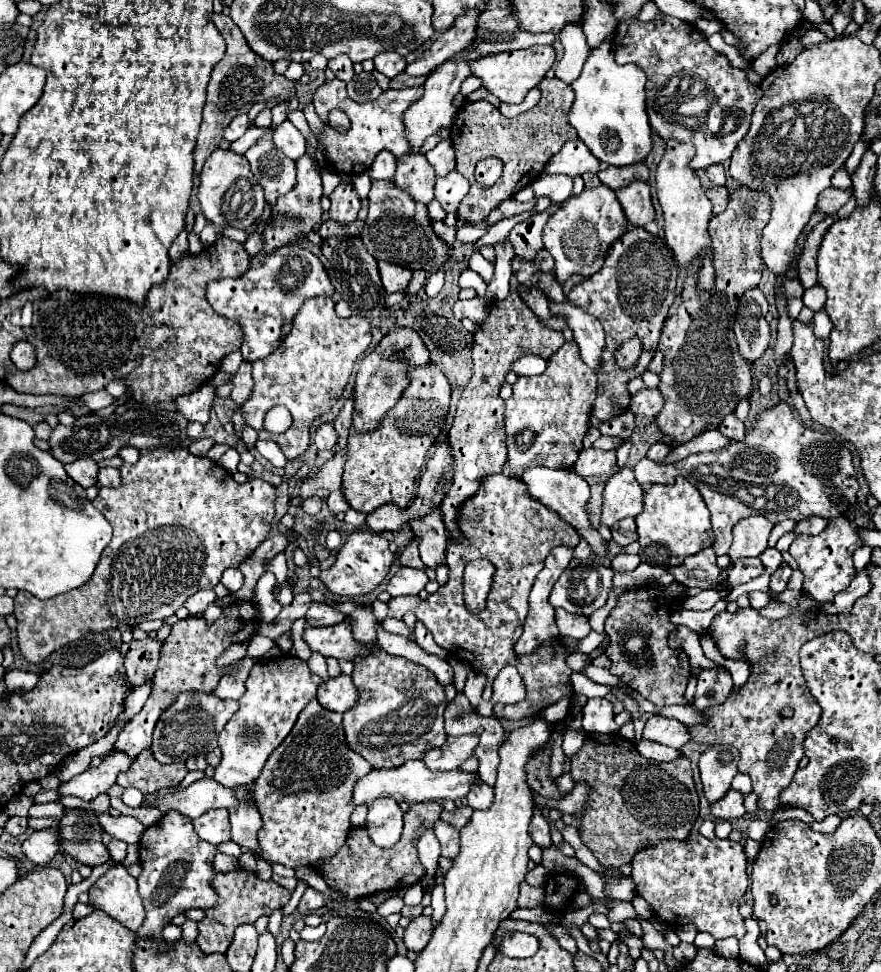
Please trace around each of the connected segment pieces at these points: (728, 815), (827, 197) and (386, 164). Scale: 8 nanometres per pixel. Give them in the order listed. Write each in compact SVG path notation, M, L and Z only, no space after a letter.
M729 789L723 799L715 801L711 805L711 813L717 819L737 819L737 817L743 817L747 813L747 809L743 805L743 793L735 791L735 789Z
M829 187L819 195L819 203L817 203L817 211L835 217L837 211L847 203L847 199L851 199L853 189L835 189Z
M381 151L375 161L373 161L373 167L369 167L367 175L371 179L393 179L393 173L395 173L395 165L397 165L397 159L389 153L389 151Z

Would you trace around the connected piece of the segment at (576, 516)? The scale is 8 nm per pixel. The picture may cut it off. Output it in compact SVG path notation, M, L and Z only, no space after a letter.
M527 467L521 473L521 481L527 485L527 493L531 495L531 499L537 499L539 503L543 503L545 507L549 507L549 511L557 513L565 523L571 523L571 527L577 531L577 535L589 543L589 549L595 557L603 559L609 553L609 545L607 541L599 535L599 531L591 525L589 515L587 515L587 501L589 501L589 483L575 475L573 471L565 471L565 469L549 469L549 467Z

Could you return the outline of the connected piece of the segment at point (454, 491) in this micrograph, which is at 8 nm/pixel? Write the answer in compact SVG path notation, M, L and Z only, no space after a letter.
M511 277L511 293L503 301L495 301L485 323L479 325L473 341L473 375L463 389L463 395L457 405L453 427L449 429L449 443L455 457L455 475L453 485L447 491L441 511L451 539L463 539L457 527L457 511L467 501L467 497L477 493L481 479L493 473L501 473L503 463L507 461L505 447L505 429L503 429L503 399L499 399L499 387L505 381L505 373L511 371L515 359L531 353L541 359L549 359L563 343L563 335L549 327L543 327L537 315L519 299L517 295L517 277Z

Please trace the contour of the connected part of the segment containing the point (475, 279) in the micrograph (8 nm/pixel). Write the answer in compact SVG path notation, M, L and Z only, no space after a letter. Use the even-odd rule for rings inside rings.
M468 269L464 271L459 278L459 285L461 288L473 288L478 296L484 297L486 294L487 285L481 277L474 271ZM463 279L463 287L462 287Z

